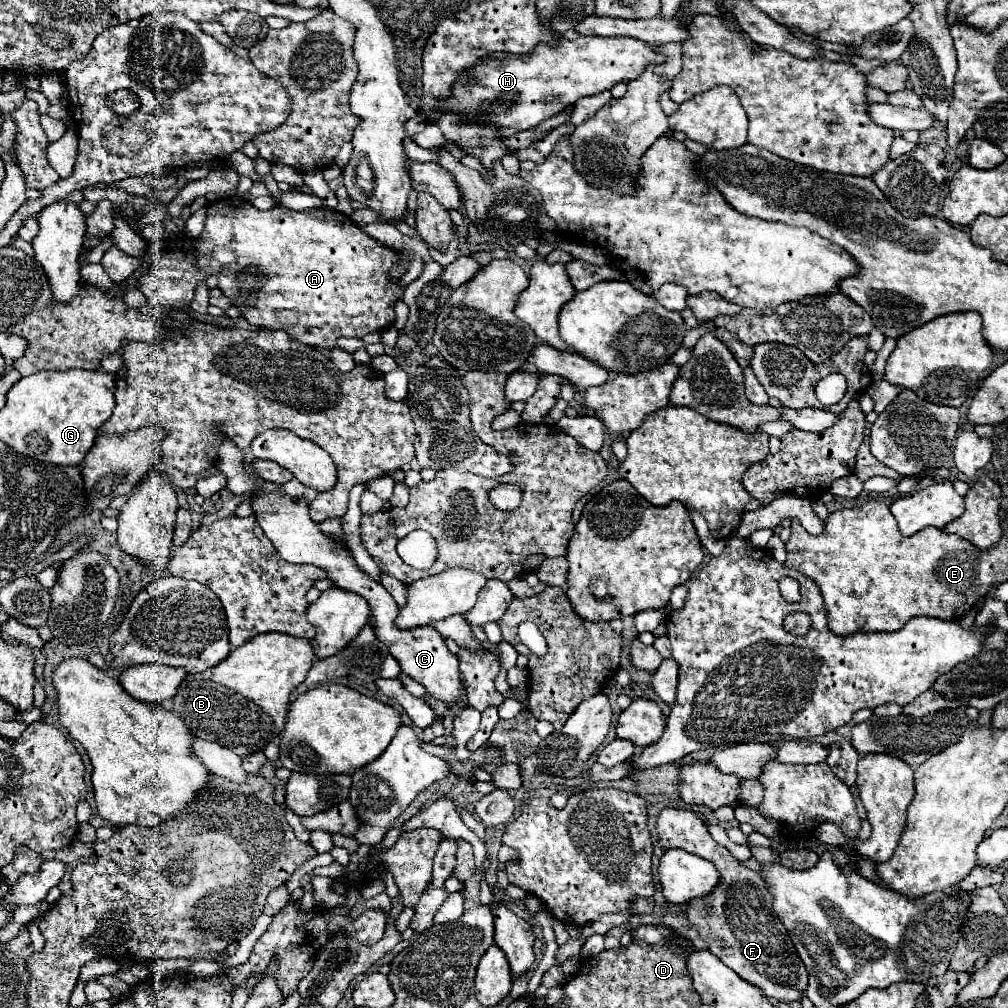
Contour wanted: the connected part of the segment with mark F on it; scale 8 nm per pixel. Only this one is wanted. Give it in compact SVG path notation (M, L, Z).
M663 808L655 824L655 834L661 848L683 848L693 852L713 862L721 874L717 888L713 888L709 896L691 900L687 904L687 920L699 932L709 952L713 952L743 980L761 988L761 992L773 1000L791 1002L803 998L807 988L807 970L793 948L789 932L773 914L773 896L765 880L733 858L725 846L717 844L707 826L703 826L703 822L691 810Z

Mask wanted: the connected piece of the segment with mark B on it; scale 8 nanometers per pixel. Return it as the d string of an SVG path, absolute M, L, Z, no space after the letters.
M259 634L249 640L245 646L235 648L221 664L197 672L187 674L179 684L175 698L169 702L169 710L185 720L187 728L201 740L217 742L239 756L247 756L253 752L261 752L269 742L273 742L285 726L285 716L289 708L289 698L295 688L305 680L311 664L315 662L313 644L309 640L299 640L287 634Z

